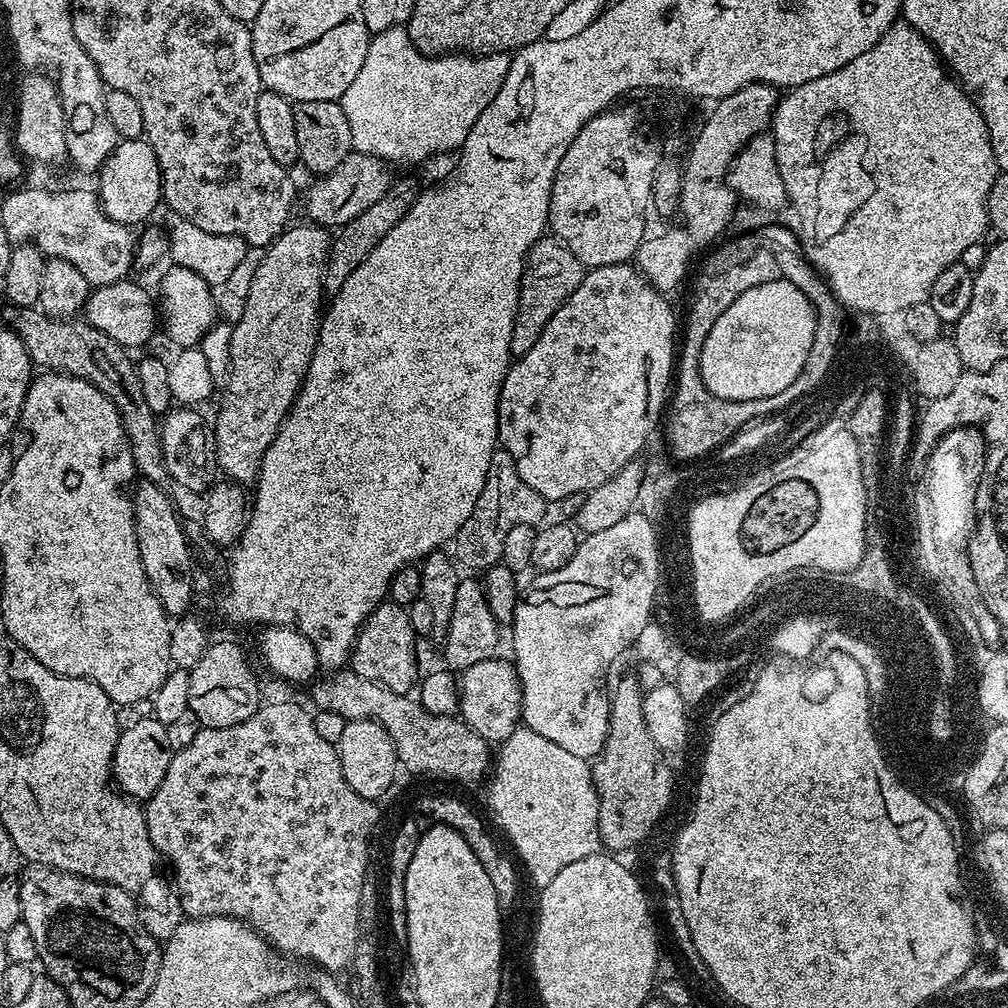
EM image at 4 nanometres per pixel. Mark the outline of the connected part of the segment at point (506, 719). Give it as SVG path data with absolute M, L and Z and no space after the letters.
M493 658L477 662L459 673L458 683L460 685L458 715L466 726L470 726L470 730L474 730L474 734L489 742L503 742L521 727L522 690L515 663L511 659Z

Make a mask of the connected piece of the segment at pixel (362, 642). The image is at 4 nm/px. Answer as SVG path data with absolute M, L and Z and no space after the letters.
M381 602L364 619L364 625L356 636L356 643L350 653L351 671L370 682L378 682L378 686L386 686L386 690L394 690L394 694L409 695L418 684L416 643L418 637L410 626L408 608L391 602Z

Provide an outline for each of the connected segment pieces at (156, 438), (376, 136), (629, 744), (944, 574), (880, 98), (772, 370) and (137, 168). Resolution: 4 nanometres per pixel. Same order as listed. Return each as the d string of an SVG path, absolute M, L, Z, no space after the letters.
M35 307L19 309L15 314L12 329L22 338L33 365L45 371L81 377L106 393L114 402L123 422L137 475L159 488L169 489L172 479L162 458L158 418L156 413L150 410L149 403L142 394L135 363L128 358L129 353L104 331L90 326L83 318L58 320Z
M393 26L375 33L369 39L362 70L358 70L354 82L346 86L346 94L339 98L346 122L350 122L353 149L376 156L392 166L420 164L439 152L455 153L470 134L474 122L478 122L482 110L486 110L498 90L502 90L509 59L507 52L423 56L408 37L407 27Z
M636 676L615 681L616 689L610 692L610 726L604 749L591 761L592 781L598 794L598 830L600 843L609 853L621 854L627 848L636 848L656 828L664 811L672 804L672 772L664 765L665 757L660 747L646 730L646 718L642 714L644 689Z
M971 426L950 430L934 445L922 477L924 496L928 499L928 528L926 526L918 528L917 546L923 571L943 586L947 592L947 599L960 607L963 615L968 616L978 626L984 645L992 646L999 642L1002 629L998 618L994 618L994 614L990 614L990 606L986 606L986 602L978 590L978 582L974 582L974 570L970 570L970 554L968 553L970 538L976 528L976 491L984 476L985 455L984 434L979 428Z
M893 24L877 44L866 50L866 54L858 54L858 58L854 58L854 62L846 62L842 70L834 70L834 74L814 78L814 82L806 82L785 91L779 97L776 112L772 115L770 137L776 147L777 166L785 184L787 203L800 219L798 239L804 257L822 273L842 305L853 304L856 308L871 312L893 314L893 309L906 311L910 306L925 303L930 294L930 286L934 286L938 274L957 263L963 257L960 255L967 248L974 247L983 238L984 232L989 231L988 195L990 186L994 186L996 181L998 169L986 122L972 97L950 75L936 49L921 32L914 30L909 24Z
M778 278L746 290L710 326L700 355L704 388L723 400L765 400L790 386L806 363L815 332L815 310L797 286Z
M121 140L116 149L106 158L98 173L100 205L110 218L119 224L140 224L156 207L162 204L162 174L158 158L147 140Z

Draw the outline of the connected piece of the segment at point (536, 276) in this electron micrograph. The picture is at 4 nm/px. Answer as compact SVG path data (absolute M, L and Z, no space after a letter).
M542 238L528 251L524 266L524 276L520 279L520 301L516 307L514 330L510 334L510 350L513 357L519 358L538 342L538 334L554 318L556 311L578 290L585 274L585 267L565 244L555 238Z

